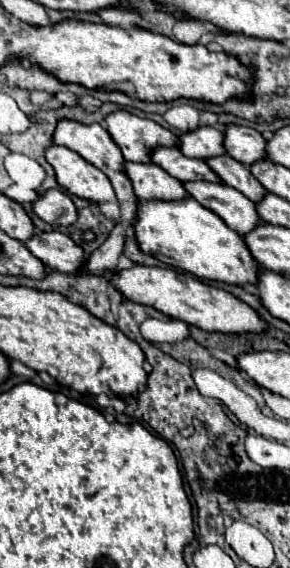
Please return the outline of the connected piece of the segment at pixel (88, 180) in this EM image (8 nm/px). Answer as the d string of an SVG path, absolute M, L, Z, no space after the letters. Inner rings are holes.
M49 145L49 149L45 149L45 159L55 169L59 187L67 193L93 203L115 201L109 177L95 165L87 163L79 153L59 145Z

